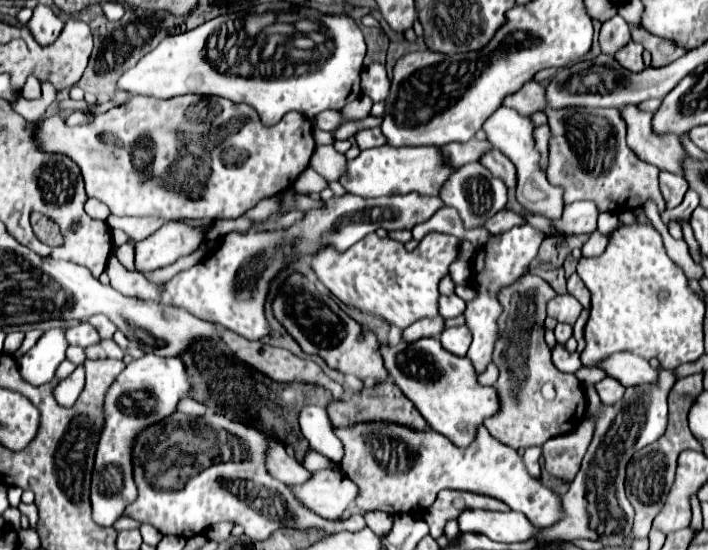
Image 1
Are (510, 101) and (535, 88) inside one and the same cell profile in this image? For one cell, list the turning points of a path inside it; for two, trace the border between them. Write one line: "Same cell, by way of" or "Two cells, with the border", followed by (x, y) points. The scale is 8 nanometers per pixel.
Same cell, by way of (525, 102)

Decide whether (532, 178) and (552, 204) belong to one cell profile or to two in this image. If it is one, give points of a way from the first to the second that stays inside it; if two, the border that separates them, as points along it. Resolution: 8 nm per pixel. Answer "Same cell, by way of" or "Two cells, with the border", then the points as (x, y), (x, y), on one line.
Same cell, by way of (548, 190)

